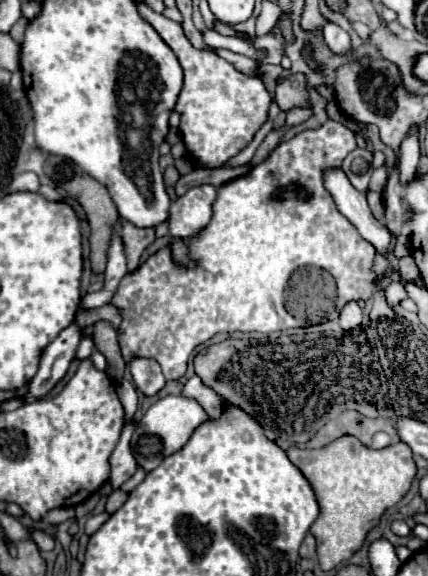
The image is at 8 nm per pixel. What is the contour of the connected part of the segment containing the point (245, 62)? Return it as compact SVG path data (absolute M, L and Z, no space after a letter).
M216 50L224 60L228 60L238 72L246 74L246 76L256 76L258 70L256 70L256 62L248 56L242 56L242 54L234 54L230 50Z

